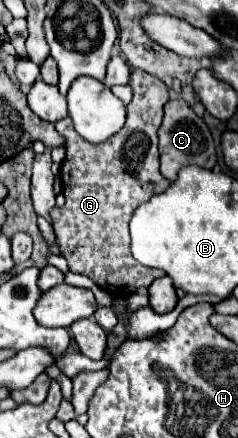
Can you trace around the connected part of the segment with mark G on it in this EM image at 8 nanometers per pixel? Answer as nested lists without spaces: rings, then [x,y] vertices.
[[[142,70],[130,72],[128,86],[134,92],[132,102],[126,106],[128,118],[124,128],[110,140],[90,144],[76,134],[70,118],[56,122],[56,132],[66,140],[66,158],[60,166],[66,204],[50,212],[56,242],[72,272],[90,276],[98,286],[112,294],[132,294],[164,276],[162,270],[146,268],[130,256],[128,222],[134,208],[170,186],[158,170],[156,136],[162,122],[162,108],[168,102],[168,86]]]

